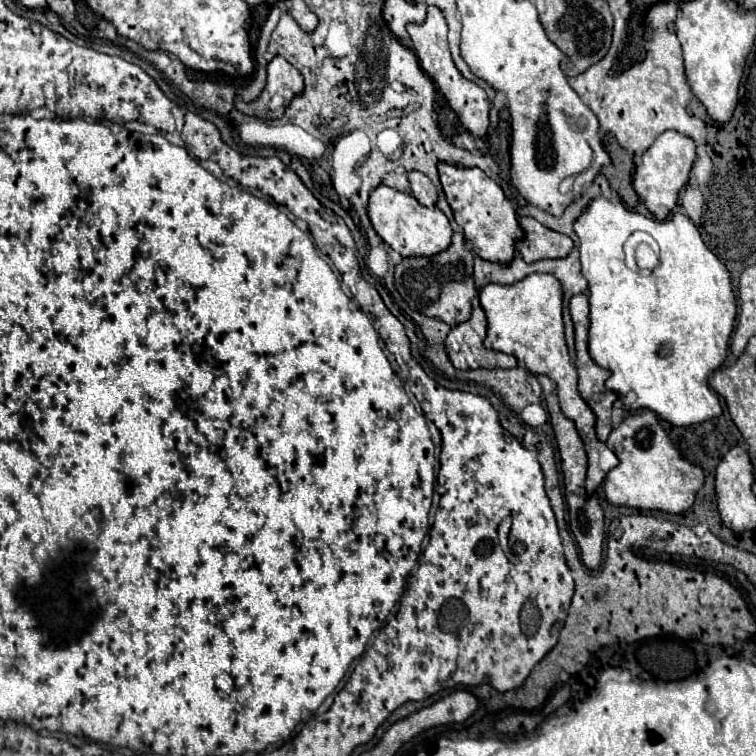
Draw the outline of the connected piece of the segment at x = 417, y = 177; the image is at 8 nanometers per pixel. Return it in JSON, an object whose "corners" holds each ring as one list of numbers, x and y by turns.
{"corners":[[410,171,408,173,408,181,410,181,410,189,412,195,424,205,424,207,434,207,436,205,436,187,430,183,430,179,420,173,420,171]]}

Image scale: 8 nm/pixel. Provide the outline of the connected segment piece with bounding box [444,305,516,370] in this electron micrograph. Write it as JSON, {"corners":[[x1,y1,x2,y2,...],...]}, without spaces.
{"corners":[[474,305,472,317,466,323,454,326,444,342,446,352,456,369,516,367,516,359,512,355,486,349,484,337,486,337,486,315,480,305]]}

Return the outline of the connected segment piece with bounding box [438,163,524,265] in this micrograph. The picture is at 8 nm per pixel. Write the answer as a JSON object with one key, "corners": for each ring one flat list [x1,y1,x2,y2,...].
{"corners":[[438,163,438,173,442,187,446,191,446,201,454,211,454,221,464,229,466,241,472,243,474,255,478,255,480,259,488,259,492,263,508,265,514,257,516,243,524,237,524,233,520,231,516,213,504,197,500,185,476,167,464,169,448,163]]}

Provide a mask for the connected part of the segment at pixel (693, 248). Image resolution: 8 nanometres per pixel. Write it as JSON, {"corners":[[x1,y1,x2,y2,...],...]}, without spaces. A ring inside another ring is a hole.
{"corners":[[598,197,578,217,574,231,580,239,582,275,590,287,588,349,600,367,612,371,606,387,618,397,624,397,630,389,636,391,636,401,630,407,624,405,624,409,648,407,658,413,658,417,678,427,704,423,712,417,718,417,722,413,722,403,716,391,708,385,708,377,726,359,728,341,736,319,736,297,726,265,704,245,696,225,682,213,674,213,670,219,656,221,626,209,622,203,610,203,606,197],[638,233,648,234,653,238,654,248,655,243,659,247,655,252,649,243,642,242,636,249,638,268,652,269,650,275,632,271,625,262,624,244,630,236],[662,343,670,349,668,357,658,355,658,347]]}

